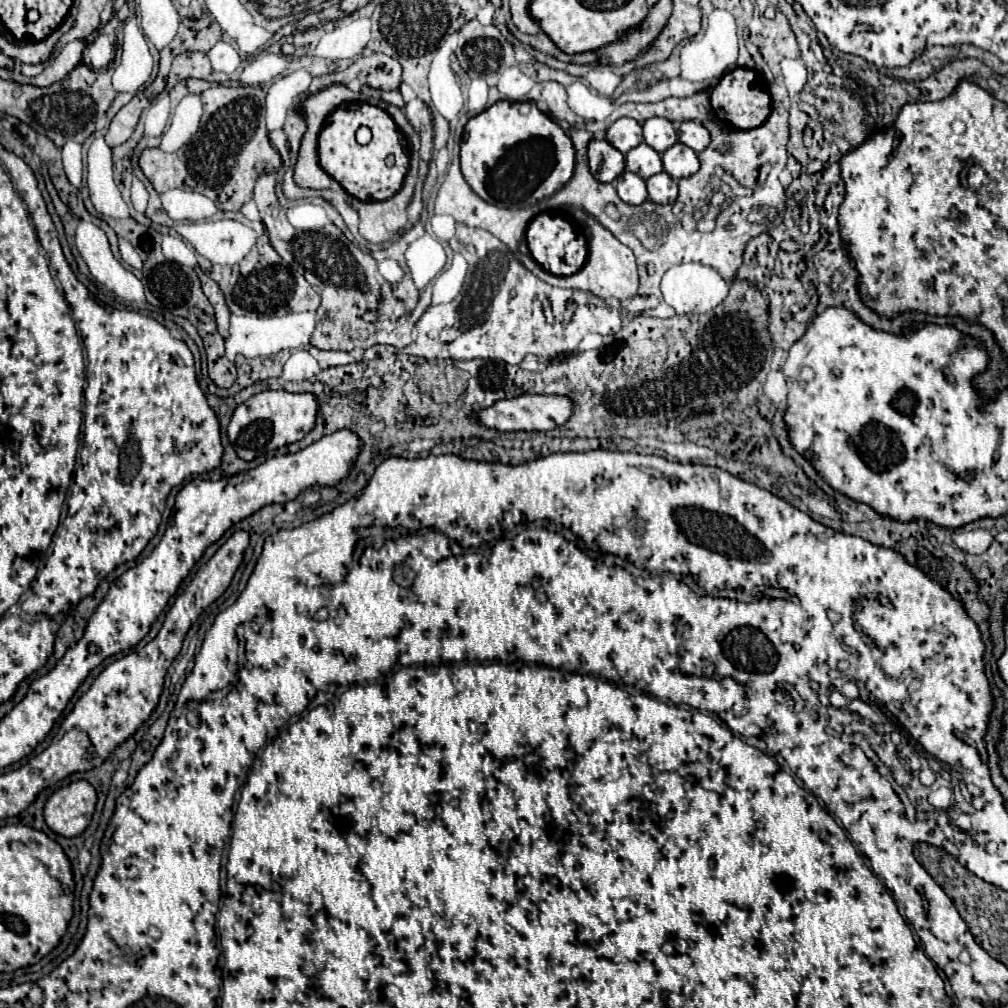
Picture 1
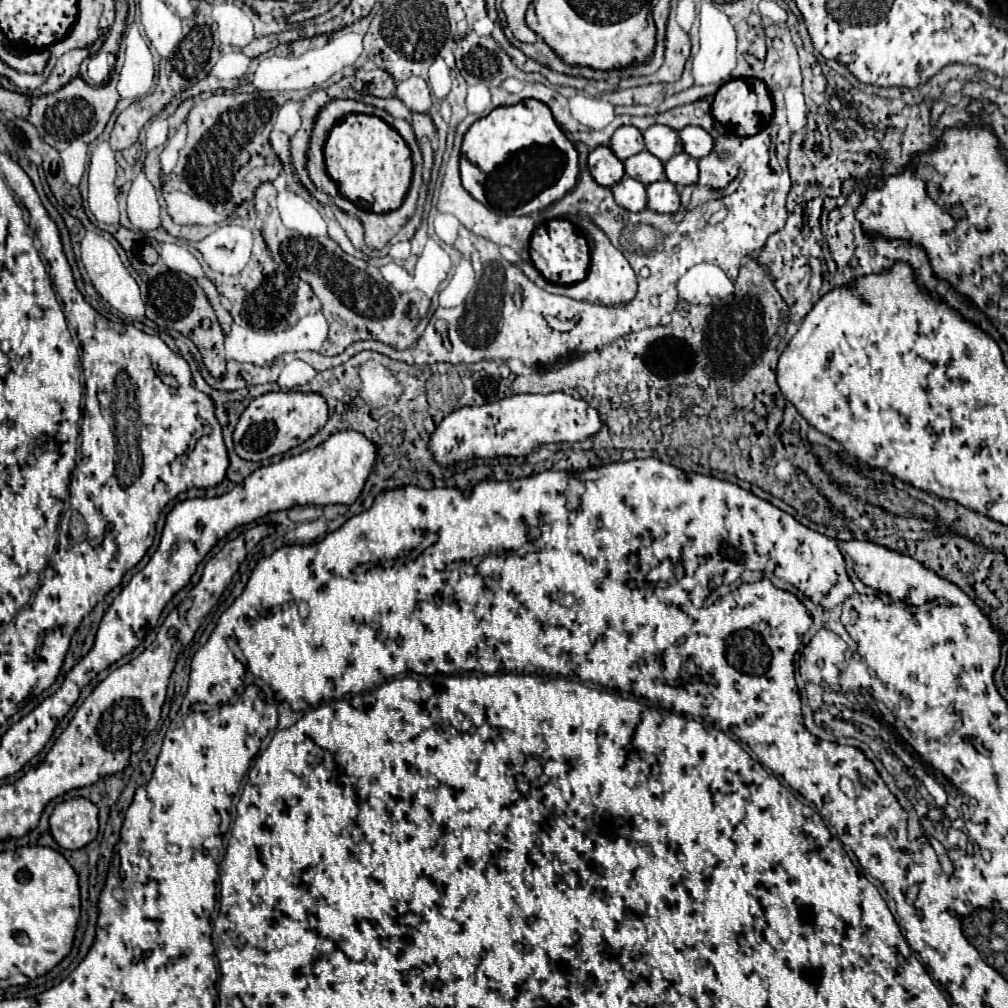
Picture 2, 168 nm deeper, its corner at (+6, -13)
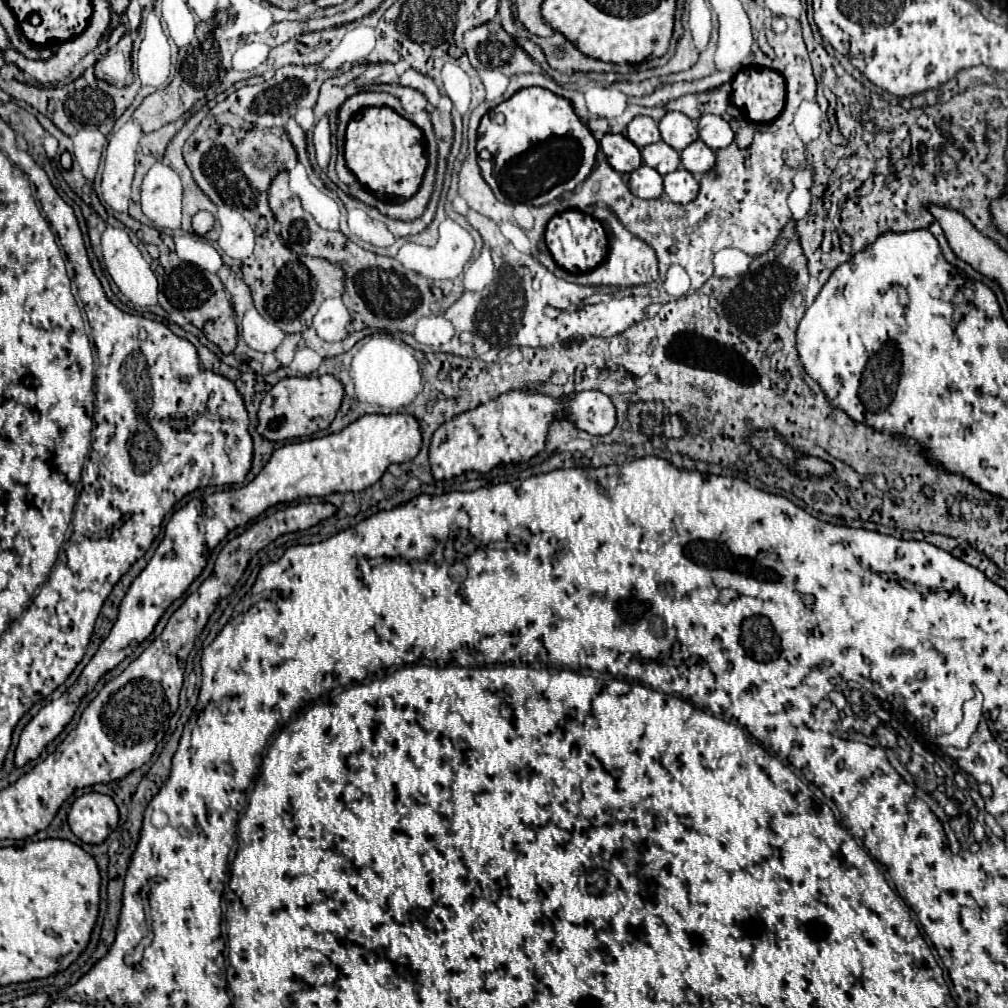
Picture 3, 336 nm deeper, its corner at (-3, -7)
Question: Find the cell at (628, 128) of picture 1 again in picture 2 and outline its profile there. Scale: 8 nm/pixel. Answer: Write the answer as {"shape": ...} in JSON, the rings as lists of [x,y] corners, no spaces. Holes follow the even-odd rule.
{"shape":[[[620,127],[620,129],[616,129],[616,133],[612,135],[610,149],[614,151],[614,155],[620,161],[626,161],[628,157],[644,151],[644,139],[642,139],[640,129],[636,129],[636,127]]]}

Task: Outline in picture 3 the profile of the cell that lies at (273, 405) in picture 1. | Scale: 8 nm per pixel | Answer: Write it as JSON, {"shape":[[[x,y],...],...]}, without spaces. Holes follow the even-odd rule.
{"shape":[[[333,375],[321,377],[289,377],[273,385],[261,401],[257,413],[257,433],[267,441],[285,441],[297,437],[311,437],[323,431],[335,419],[343,399],[343,387]]]}

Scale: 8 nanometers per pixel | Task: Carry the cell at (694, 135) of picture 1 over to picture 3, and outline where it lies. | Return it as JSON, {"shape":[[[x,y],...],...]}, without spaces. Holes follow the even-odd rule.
{"shape":[[[703,115],[697,123],[697,129],[699,129],[699,139],[713,151],[731,145],[731,141],[735,139],[735,133],[731,131],[729,123],[717,115]]]}

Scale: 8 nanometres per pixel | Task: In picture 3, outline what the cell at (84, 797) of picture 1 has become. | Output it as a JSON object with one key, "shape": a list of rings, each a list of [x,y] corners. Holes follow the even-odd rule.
{"shape":[[[87,793],[73,801],[67,823],[83,843],[103,843],[117,827],[119,811],[109,795]]]}

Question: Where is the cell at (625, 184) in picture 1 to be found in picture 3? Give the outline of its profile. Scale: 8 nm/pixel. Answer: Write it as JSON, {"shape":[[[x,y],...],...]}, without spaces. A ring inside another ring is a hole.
{"shape":[[[637,167],[629,175],[629,191],[639,199],[657,199],[663,195],[663,177],[651,167]]]}

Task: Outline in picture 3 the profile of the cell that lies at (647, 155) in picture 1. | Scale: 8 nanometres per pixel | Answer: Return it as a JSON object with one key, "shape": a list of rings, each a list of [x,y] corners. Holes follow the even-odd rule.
{"shape":[[[663,141],[651,143],[645,149],[641,149],[641,157],[643,157],[643,163],[653,167],[659,175],[673,173],[673,171],[677,171],[681,167],[679,153],[673,147],[669,147],[667,143],[663,143]]]}

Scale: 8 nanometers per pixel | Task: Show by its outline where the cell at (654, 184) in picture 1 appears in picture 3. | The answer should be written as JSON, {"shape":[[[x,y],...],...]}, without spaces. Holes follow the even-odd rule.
{"shape":[[[679,167],[677,171],[665,175],[663,183],[665,183],[665,195],[673,203],[689,203],[699,193],[699,183],[683,167]]]}

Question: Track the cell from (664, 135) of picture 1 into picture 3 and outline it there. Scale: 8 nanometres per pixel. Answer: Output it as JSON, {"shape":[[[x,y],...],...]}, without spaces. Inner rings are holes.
{"shape":[[[669,111],[659,121],[659,131],[661,131],[661,139],[667,145],[671,145],[675,151],[683,151],[689,143],[697,141],[699,137],[695,121],[691,121],[687,115],[677,111]]]}

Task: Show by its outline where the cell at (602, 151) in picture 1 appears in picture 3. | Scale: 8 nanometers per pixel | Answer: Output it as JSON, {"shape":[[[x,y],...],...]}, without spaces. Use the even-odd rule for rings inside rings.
{"shape":[[[605,135],[599,145],[609,165],[619,173],[631,173],[641,165],[639,149],[625,135]]]}

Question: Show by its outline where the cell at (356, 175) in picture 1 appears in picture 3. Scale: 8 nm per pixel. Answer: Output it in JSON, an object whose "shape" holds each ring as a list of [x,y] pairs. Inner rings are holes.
{"shape":[[[367,107],[361,119],[351,119],[347,125],[345,163],[359,183],[379,199],[389,203],[409,199],[417,193],[427,167],[423,133],[389,107]]]}

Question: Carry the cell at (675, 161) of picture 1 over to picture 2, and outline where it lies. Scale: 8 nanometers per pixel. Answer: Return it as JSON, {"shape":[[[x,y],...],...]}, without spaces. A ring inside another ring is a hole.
{"shape":[[[678,153],[664,165],[666,177],[676,185],[694,185],[698,181],[698,161],[688,153]]]}

